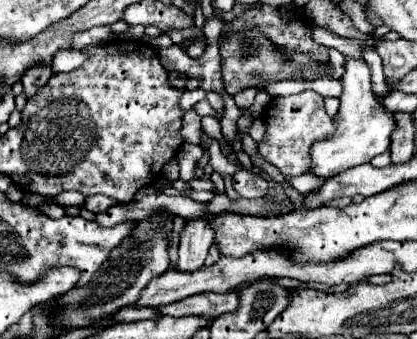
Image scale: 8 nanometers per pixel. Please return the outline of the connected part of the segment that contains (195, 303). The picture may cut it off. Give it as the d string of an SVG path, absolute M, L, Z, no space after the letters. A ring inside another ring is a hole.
M206 292L206 294L196 294L196 296L188 296L184 300L178 300L174 304L168 306L160 306L158 310L162 314L180 318L180 316L208 316L208 318L216 318L228 312L234 312L240 304L240 296L236 292L226 292L226 294L218 294L218 292Z

